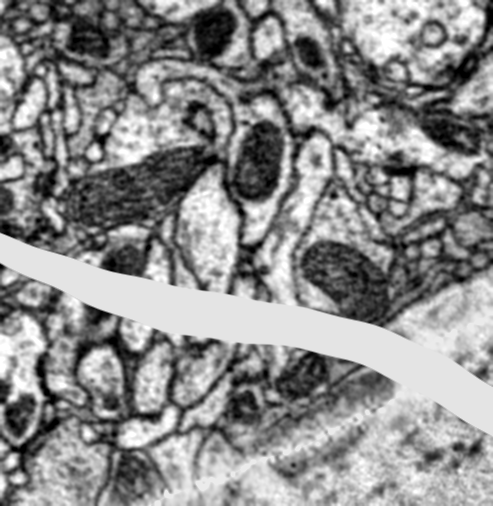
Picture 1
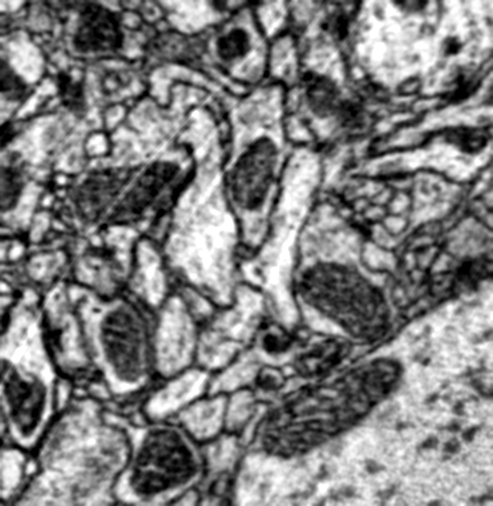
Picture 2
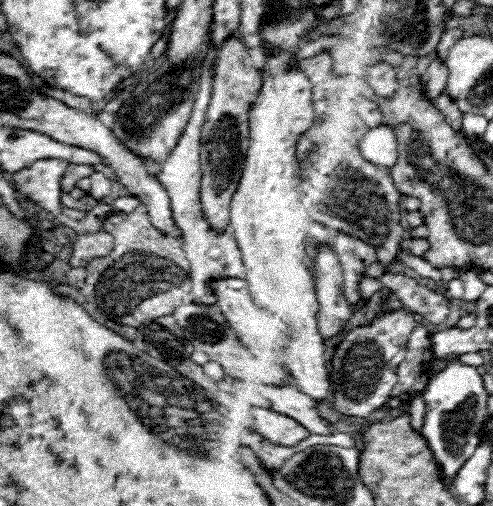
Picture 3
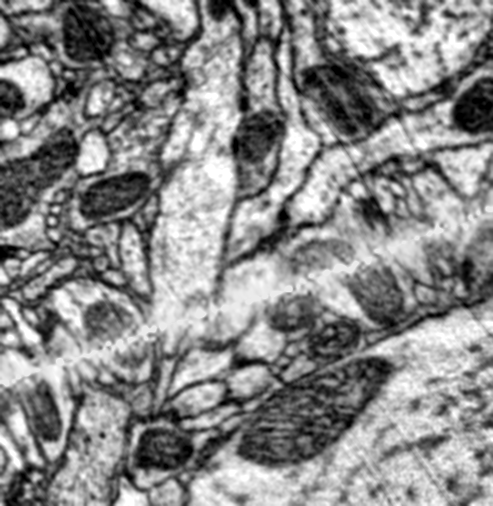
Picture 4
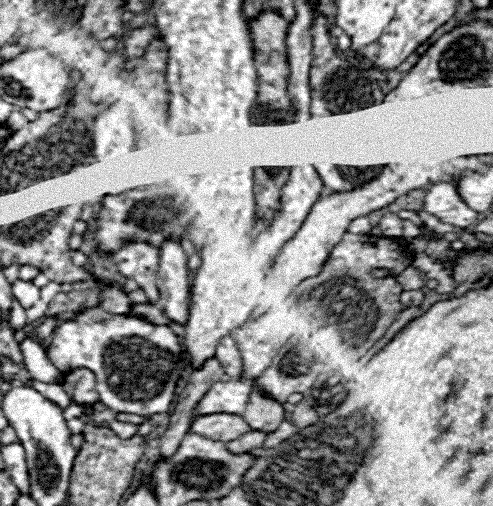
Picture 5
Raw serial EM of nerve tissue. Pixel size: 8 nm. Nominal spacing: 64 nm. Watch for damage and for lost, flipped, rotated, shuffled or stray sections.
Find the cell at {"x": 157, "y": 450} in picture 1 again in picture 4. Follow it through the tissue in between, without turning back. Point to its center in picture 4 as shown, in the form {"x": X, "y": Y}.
{"x": 194, "y": 401}

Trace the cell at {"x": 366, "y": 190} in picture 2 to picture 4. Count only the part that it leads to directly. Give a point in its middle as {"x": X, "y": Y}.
{"x": 385, "y": 199}

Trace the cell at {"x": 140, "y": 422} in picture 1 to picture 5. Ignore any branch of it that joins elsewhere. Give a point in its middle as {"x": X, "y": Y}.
{"x": 229, "y": 397}

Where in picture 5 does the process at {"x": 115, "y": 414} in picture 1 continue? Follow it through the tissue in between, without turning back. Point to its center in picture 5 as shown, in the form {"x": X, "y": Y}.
{"x": 138, "y": 383}

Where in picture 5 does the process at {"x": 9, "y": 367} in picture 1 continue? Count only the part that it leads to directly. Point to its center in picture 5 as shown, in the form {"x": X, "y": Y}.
{"x": 40, "y": 426}

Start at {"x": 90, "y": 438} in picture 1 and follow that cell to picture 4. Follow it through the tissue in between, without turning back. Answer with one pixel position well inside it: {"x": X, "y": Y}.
{"x": 157, "y": 451}

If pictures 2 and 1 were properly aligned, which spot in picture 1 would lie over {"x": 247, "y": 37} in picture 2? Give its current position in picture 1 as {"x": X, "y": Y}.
{"x": 230, "y": 15}

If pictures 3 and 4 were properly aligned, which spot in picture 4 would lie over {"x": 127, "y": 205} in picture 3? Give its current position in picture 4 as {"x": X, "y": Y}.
{"x": 354, "y": 191}

